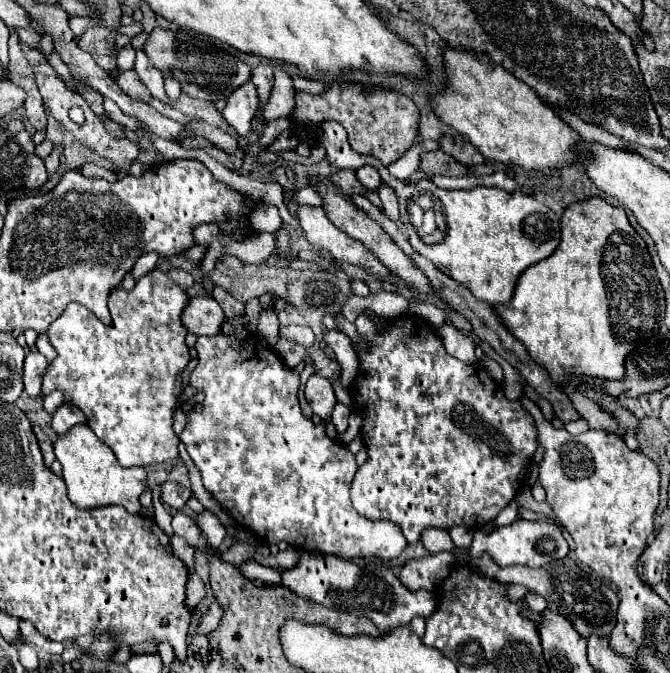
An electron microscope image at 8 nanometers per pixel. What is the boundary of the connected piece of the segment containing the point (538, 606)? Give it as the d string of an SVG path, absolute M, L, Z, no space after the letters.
M536 593L526 595L526 603L528 603L528 607L530 607L532 611L538 611L538 613L542 613L542 611L548 607L546 599L544 599L544 597L540 597L540 595L536 595Z

